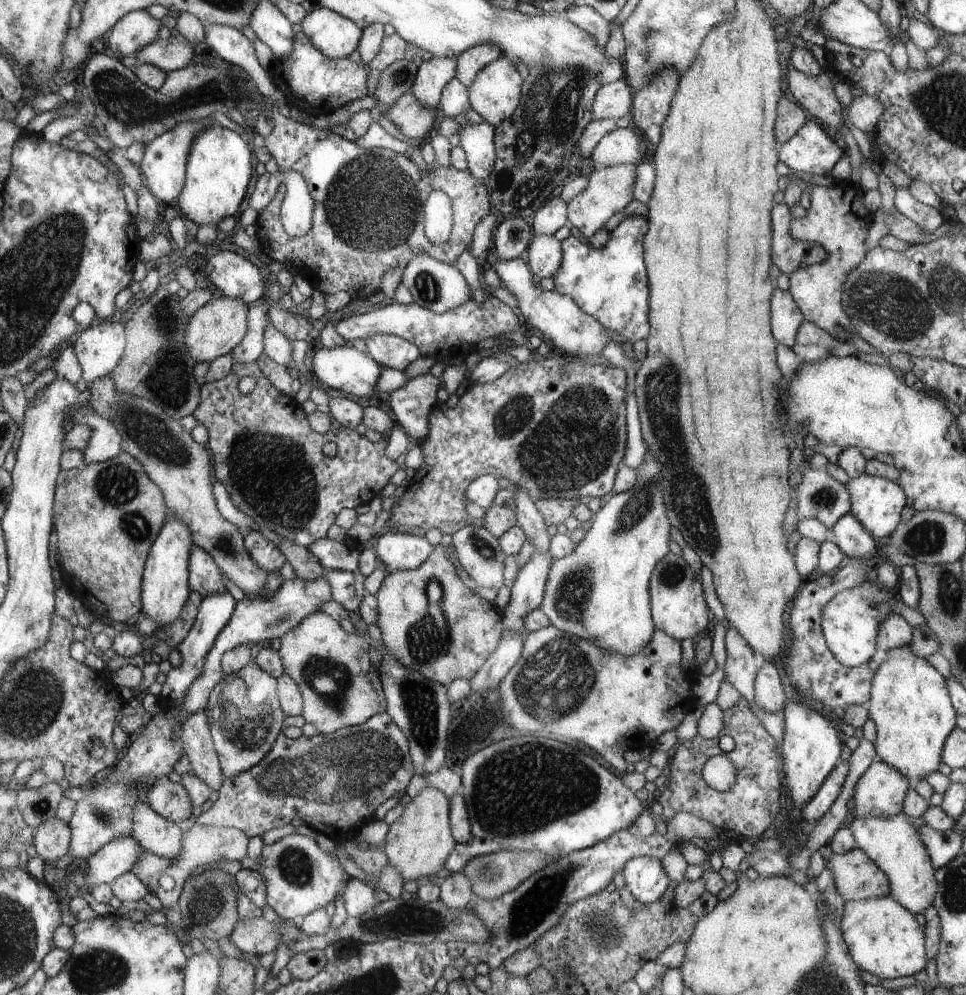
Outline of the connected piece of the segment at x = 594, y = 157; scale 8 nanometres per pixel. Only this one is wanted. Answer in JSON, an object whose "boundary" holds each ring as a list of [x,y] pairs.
{"boundary":[[[634,127],[617,128],[606,134],[593,149],[590,159],[597,167],[640,165],[647,162],[649,143]]]}

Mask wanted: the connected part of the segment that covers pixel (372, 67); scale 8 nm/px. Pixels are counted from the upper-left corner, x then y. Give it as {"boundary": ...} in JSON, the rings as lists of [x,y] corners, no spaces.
{"boundary":[[[396,33],[392,36],[385,36],[381,43],[381,50],[378,55],[372,60],[369,66],[369,95],[375,90],[377,81],[383,74],[383,71],[393,64],[395,61],[404,59],[406,48],[408,43],[400,36],[396,36]]]}

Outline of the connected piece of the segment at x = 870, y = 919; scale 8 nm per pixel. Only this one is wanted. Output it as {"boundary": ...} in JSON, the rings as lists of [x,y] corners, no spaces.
{"boundary":[[[891,896],[866,901],[847,900],[839,928],[852,961],[860,971],[879,979],[897,979],[925,970],[926,931],[914,920],[914,914]]]}

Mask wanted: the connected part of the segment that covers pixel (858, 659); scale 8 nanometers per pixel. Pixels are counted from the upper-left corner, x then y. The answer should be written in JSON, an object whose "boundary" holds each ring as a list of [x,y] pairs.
{"boundary":[[[875,581],[868,582],[860,587],[843,589],[835,595],[824,609],[823,634],[828,646],[836,654],[840,663],[846,667],[858,667],[867,664],[876,649],[878,626],[886,615],[892,613],[891,605],[897,596],[876,588]]]}

